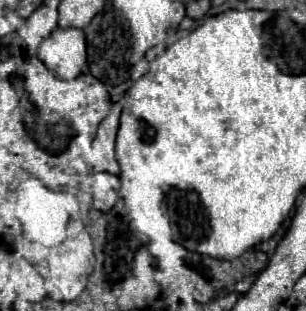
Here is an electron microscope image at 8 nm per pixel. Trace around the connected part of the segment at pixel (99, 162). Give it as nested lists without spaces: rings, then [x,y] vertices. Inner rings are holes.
[[[114,103],[108,117],[98,125],[92,149],[94,149],[94,171],[104,171],[114,177],[118,177],[120,167],[114,159],[114,141],[116,141],[116,131],[118,131],[118,115],[120,115],[120,105]]]

